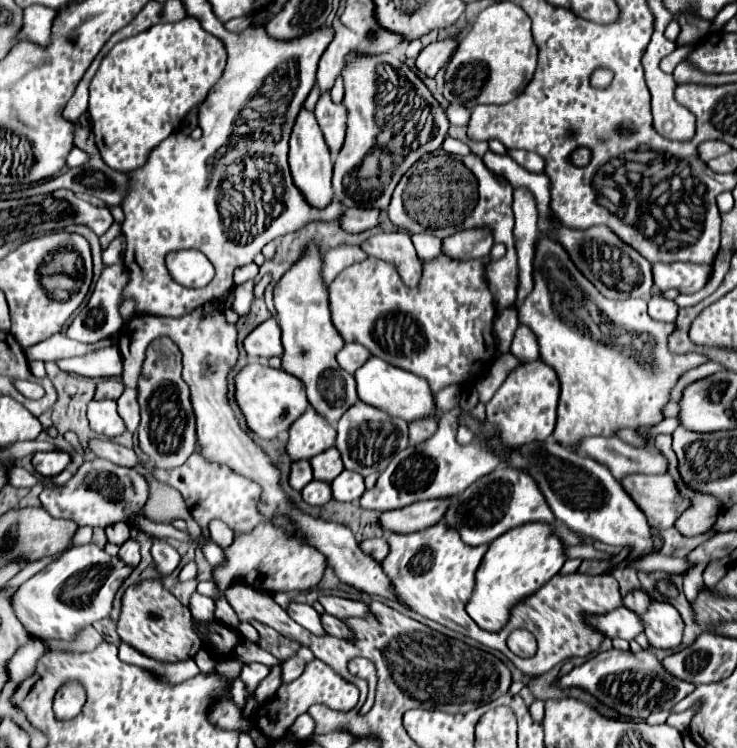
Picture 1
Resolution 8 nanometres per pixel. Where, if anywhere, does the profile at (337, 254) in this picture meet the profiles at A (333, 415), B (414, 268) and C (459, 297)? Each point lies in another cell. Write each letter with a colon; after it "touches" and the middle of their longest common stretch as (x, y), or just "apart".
A: touches (320, 271)
B: touches (363, 250)
C: touches (345, 268)

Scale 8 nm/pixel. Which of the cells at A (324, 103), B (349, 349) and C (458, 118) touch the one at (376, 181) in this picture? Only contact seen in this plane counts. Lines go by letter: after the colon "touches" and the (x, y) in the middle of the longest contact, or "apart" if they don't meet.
A: touches (345, 129)
B: apart
C: touches (446, 116)

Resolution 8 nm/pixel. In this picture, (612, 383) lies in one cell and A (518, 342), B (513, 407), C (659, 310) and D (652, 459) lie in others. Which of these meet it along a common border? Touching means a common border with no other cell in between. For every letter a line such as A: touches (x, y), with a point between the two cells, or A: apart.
A: touches (534, 335)
B: touches (559, 391)
C: touches (654, 318)
D: touches (593, 435)

